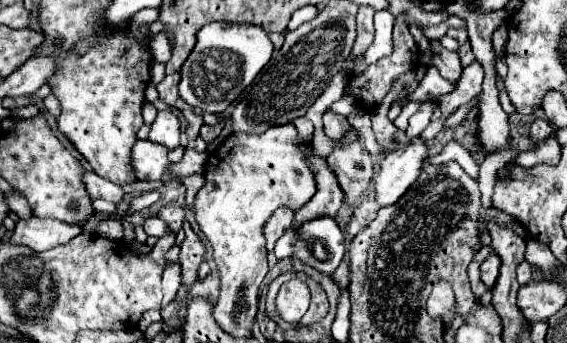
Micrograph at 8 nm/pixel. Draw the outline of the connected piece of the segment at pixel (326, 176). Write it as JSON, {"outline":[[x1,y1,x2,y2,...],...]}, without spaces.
{"outline":[[313,150,307,156,307,166,315,176,315,186,317,192,313,194,313,198,303,204,297,212,295,212,295,220,293,220,293,228,297,230,301,224,311,222,315,218,323,218,323,216,335,216,337,210,343,204,343,190,337,182,337,176,333,174,333,170,329,168,327,160,323,156,317,156]]}

